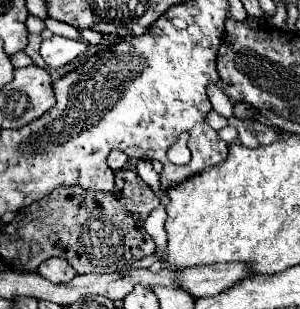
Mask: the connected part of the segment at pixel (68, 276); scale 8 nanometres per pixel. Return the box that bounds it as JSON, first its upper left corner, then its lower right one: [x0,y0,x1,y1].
[38,258,76,282]

